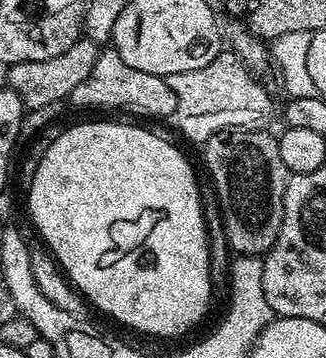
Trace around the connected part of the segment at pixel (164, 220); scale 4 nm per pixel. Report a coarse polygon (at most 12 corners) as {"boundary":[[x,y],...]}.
{"boundary":[[135,124],[67,128],[27,212],[127,328],[211,304],[191,164]]}

